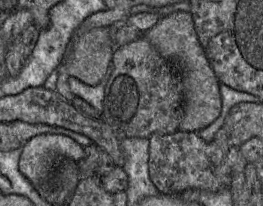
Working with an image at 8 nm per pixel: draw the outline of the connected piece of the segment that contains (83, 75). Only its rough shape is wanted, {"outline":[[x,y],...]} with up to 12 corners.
{"outline":[[109,27],[74,32],[54,91],[71,103],[69,76],[97,85],[112,63]]}

